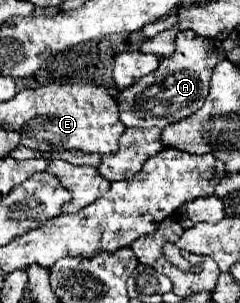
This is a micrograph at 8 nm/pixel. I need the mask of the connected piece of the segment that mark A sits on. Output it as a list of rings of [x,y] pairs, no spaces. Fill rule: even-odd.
[[[184,31],[176,37],[176,51],[170,57],[160,59],[160,67],[156,73],[142,77],[136,85],[118,93],[118,109],[120,121],[126,127],[136,129],[164,129],[170,123],[176,123],[192,113],[196,113],[208,95],[208,83],[216,63],[224,59],[224,49],[220,43],[212,43],[208,47],[208,39],[200,37],[198,33]]]

